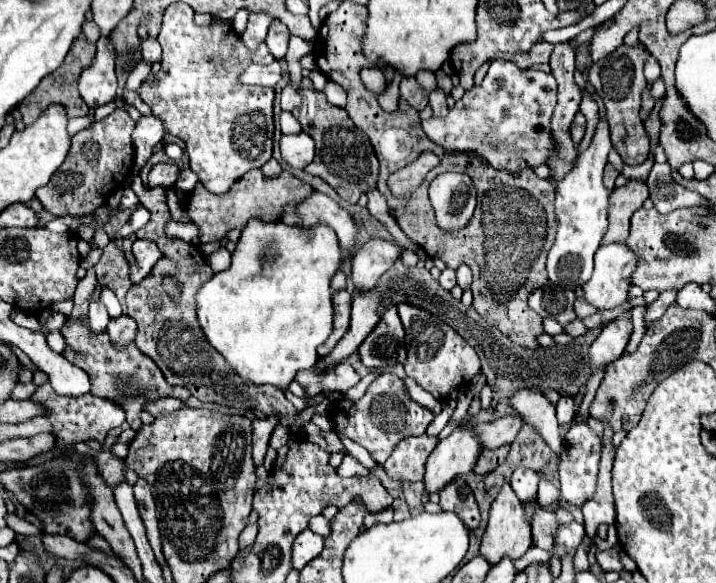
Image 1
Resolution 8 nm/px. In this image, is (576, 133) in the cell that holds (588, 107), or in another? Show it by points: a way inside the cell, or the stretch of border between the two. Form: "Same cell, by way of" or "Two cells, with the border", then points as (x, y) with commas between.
Two cells, with the border (577, 146), (581, 143), (585, 135), (587, 124), (586, 117), (584, 116), (584, 114), (582, 114), (582, 112), (580, 112)

